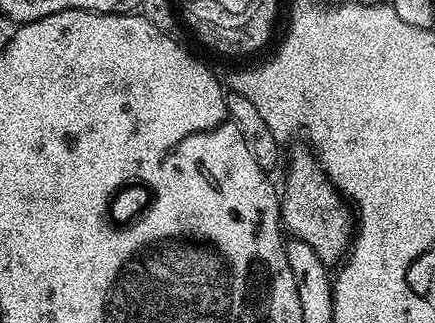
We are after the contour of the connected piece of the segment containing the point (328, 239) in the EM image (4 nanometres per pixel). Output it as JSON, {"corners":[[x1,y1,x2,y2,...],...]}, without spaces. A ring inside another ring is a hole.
{"corners":[[308,149,305,150,297,150,289,158,289,171,285,174,285,194,283,190,279,198,281,221,284,229,292,237,310,246,319,260,327,264,337,261,340,263,350,249,355,222,346,199,329,181,316,157]]}

